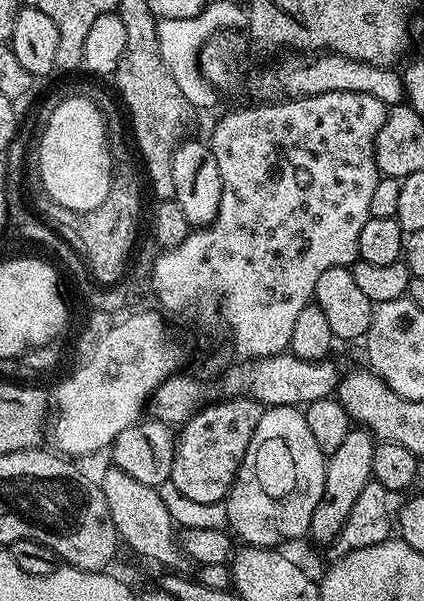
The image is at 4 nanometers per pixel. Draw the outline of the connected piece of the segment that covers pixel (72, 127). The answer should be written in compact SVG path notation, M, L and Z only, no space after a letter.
M74 95L61 101L42 126L43 136L37 144L40 159L38 182L43 184L45 193L57 205L70 211L82 213L97 209L97 205L109 197L113 174L107 123L97 105L83 95Z

